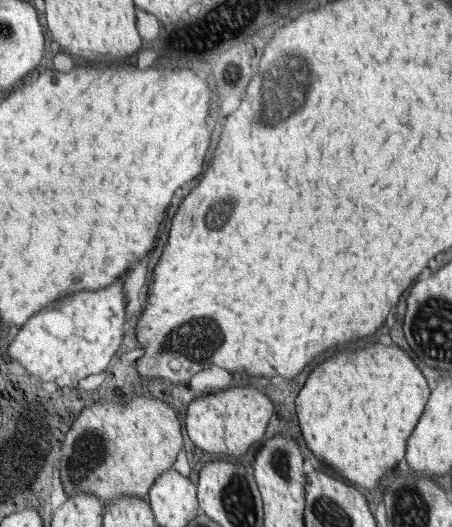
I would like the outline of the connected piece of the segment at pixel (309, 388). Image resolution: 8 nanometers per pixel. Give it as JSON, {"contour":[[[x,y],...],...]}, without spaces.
{"contour":[[[376,344],[372,348],[364,346],[358,350],[344,350],[336,352],[324,362],[320,362],[304,382],[304,388],[300,390],[296,398],[296,412],[300,418],[302,436],[308,444],[308,448],[318,458],[324,458],[328,466],[332,466],[336,472],[340,472],[344,478],[352,480],[366,488],[376,488],[378,480],[396,466],[406,452],[408,437],[412,435],[424,407],[428,402],[430,388],[416,366],[416,362],[402,350],[400,346],[384,346]]]}

